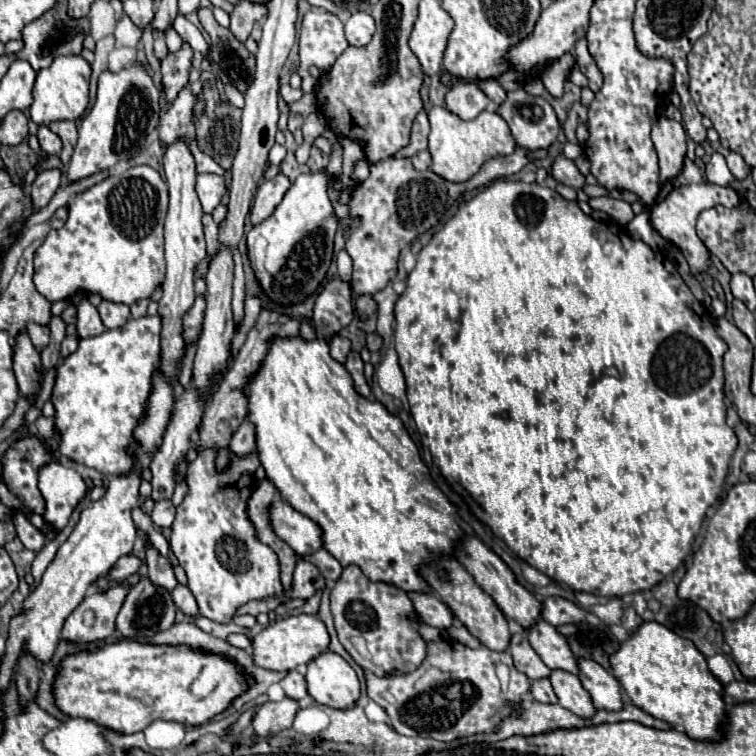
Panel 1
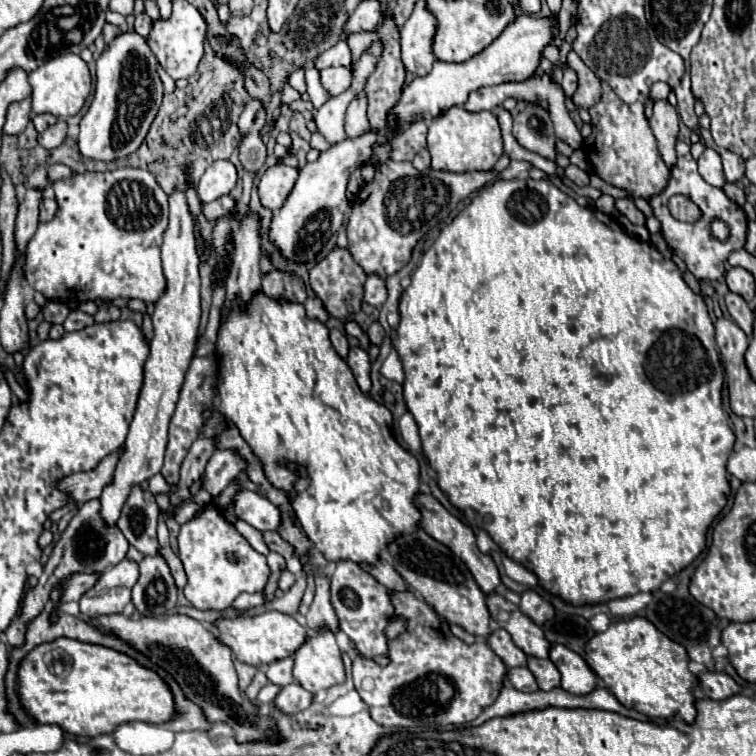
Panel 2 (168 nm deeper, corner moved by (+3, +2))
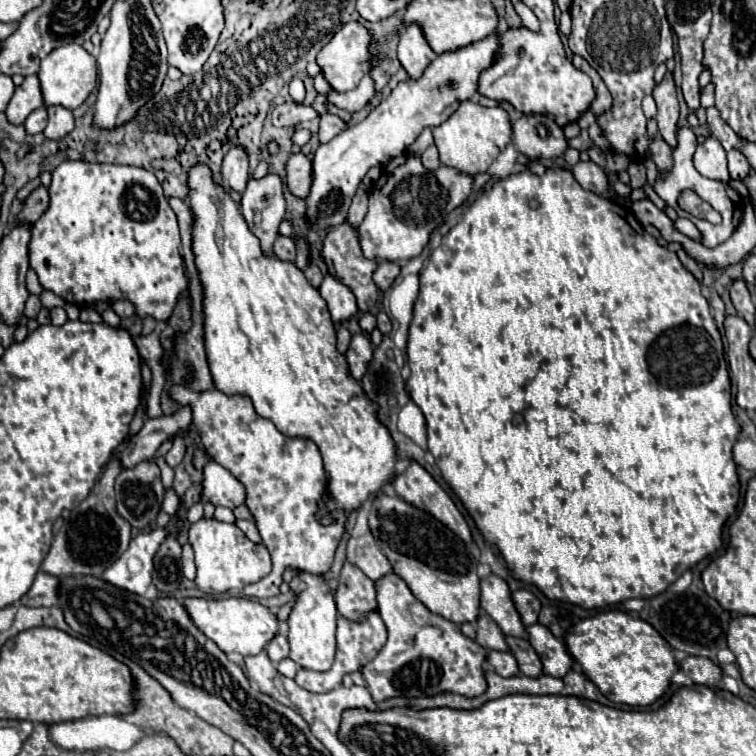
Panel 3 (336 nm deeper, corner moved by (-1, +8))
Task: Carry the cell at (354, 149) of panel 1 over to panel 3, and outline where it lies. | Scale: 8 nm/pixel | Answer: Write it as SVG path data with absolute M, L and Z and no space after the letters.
M424 128L422 134L416 138L416 142L410 146L410 152L414 156L420 156L430 144L432 144L432 128Z

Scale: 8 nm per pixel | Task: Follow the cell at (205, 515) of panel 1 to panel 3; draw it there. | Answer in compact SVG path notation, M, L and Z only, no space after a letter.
M202 518L196 524L188 526L188 542L196 554L196 586L210 594L226 594L240 592L246 584L262 580L270 570L270 554L264 544L254 544L246 538L246 534L236 524L224 524L214 518Z

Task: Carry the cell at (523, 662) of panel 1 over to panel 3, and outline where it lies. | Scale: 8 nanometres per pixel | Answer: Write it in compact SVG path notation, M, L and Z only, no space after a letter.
M486 612L480 614L478 622L476 622L476 642L482 644L486 650L498 650L498 652L510 652L510 646L506 644L506 636L504 632L498 628L498 624L494 624L494 620L490 620L490 616L486 616Z

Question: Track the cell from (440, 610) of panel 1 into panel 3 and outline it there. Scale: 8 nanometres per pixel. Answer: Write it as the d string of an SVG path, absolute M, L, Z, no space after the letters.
M366 512L356 514L356 522L348 540L346 548L346 560L356 564L370 580L380 580L392 572L392 564L388 558L380 552L370 528Z

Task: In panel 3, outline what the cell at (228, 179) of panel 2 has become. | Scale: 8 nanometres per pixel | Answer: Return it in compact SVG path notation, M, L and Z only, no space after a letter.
M238 146L230 148L222 162L222 178L236 192L244 192L248 182L248 158L246 152Z

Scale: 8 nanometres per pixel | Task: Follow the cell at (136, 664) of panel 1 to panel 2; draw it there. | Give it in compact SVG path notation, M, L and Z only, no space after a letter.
M56 638L46 646L36 646L18 664L18 698L22 708L34 718L36 724L54 724L74 736L100 736L110 734L126 722L152 722L162 724L174 716L174 700L166 682L148 668L136 664L130 656L112 648L84 644L72 638Z

